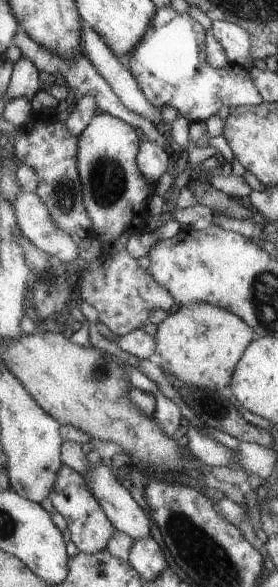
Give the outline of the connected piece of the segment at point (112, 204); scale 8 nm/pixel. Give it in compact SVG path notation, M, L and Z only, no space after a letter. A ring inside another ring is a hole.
M99 112L79 137L77 157L80 179L83 183L84 206L87 207L89 218L92 219L92 235L101 244L102 253L96 259L89 261L85 270L79 271L76 293L79 300L84 300L99 312L99 323L106 325L118 336L125 336L134 330L145 328L151 311L162 309L170 313L176 308L175 299L168 289L161 286L150 271L143 271L137 265L137 259L125 249L129 237L145 229L147 217L150 217L147 213L147 201L151 195L154 195L145 173L142 173L139 167L141 133L120 118Z

